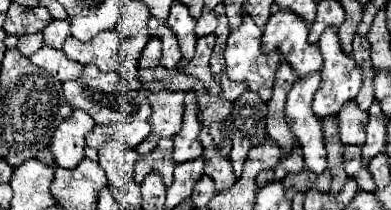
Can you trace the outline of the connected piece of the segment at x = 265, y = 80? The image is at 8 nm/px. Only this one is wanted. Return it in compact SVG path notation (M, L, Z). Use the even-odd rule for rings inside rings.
M244 18L242 24L240 24L240 28L234 30L234 32L230 32L230 36L228 36L226 50L224 50L224 60L226 60L226 74L228 74L230 80L246 84L248 90L256 92L262 102L268 102L270 96L272 96L274 74L276 74L276 68L280 66L282 58L278 58L278 54L262 56L260 38L262 38L262 28L258 28L252 18Z

